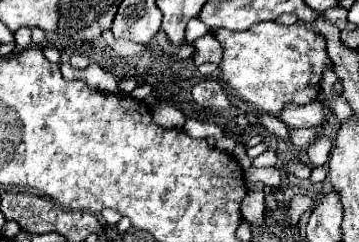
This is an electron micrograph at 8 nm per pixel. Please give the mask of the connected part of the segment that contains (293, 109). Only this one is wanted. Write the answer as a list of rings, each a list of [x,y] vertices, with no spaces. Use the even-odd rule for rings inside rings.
[[[314,101],[304,107],[288,105],[280,113],[280,121],[284,121],[288,127],[318,127],[326,125],[330,119],[330,113],[322,107],[320,101]]]

